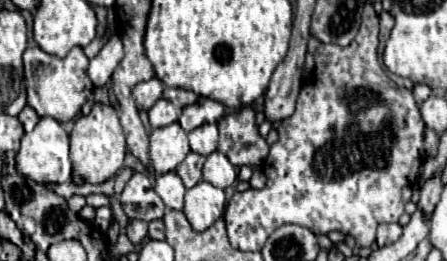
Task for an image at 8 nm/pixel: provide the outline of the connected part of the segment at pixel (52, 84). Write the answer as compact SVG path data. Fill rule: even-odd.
M32 47L24 51L24 71L26 71L26 89L28 89L28 105L34 107L34 111L40 117L52 117L60 123L74 119L82 103L92 97L92 81L86 73L88 69L88 57L80 47L74 47L64 59L54 57L50 53L44 53L40 47Z

